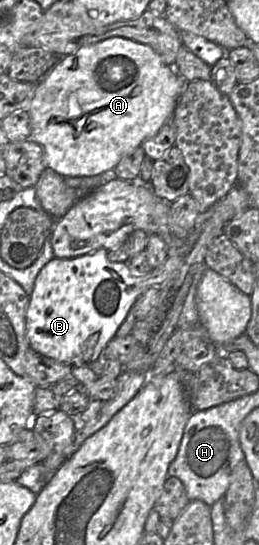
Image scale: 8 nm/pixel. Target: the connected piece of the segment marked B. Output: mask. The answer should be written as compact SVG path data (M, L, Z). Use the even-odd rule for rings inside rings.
M106 249L73 258L52 258L38 273L26 310L30 347L51 359L87 365L114 337L136 298L145 290L147 273L132 274L126 262L111 262Z

